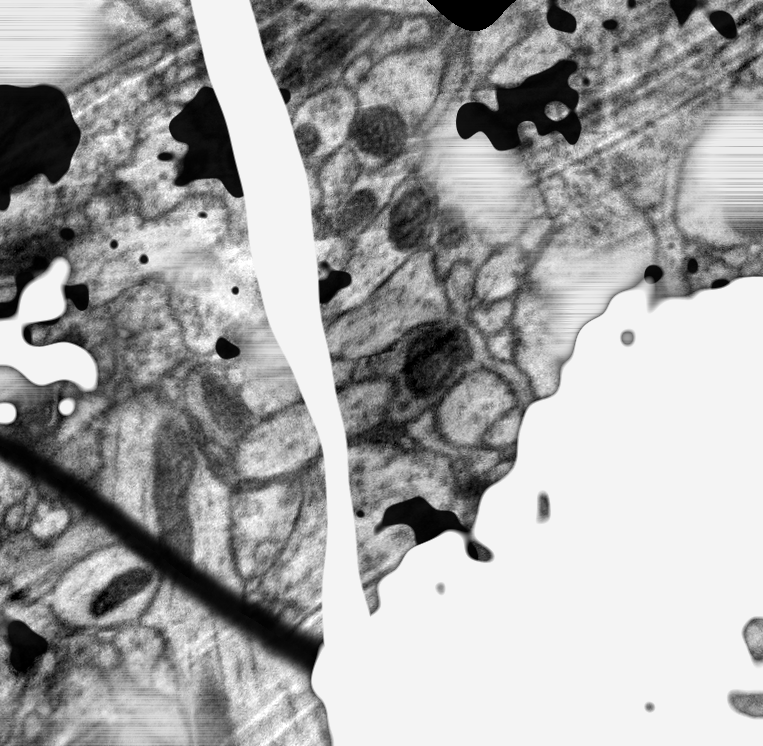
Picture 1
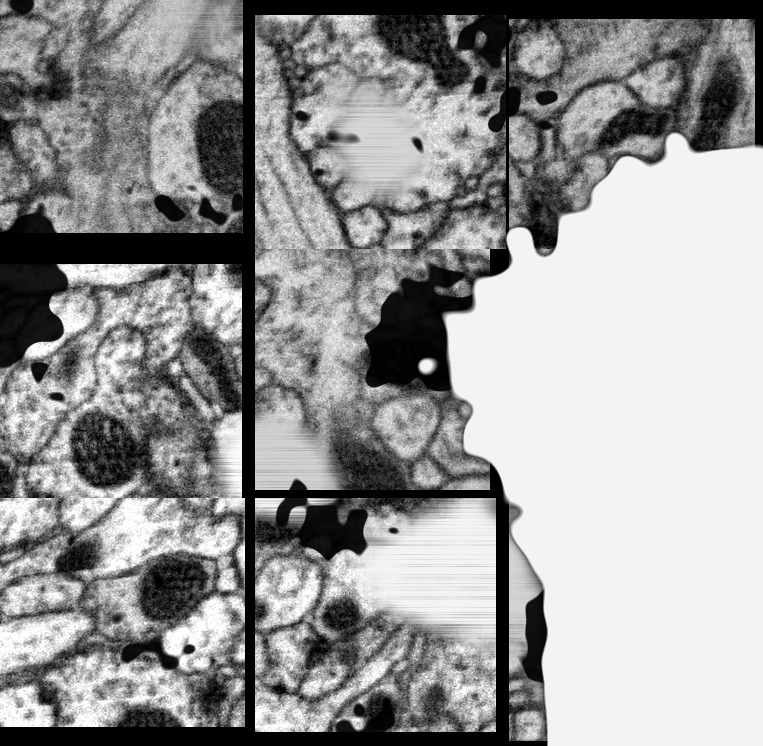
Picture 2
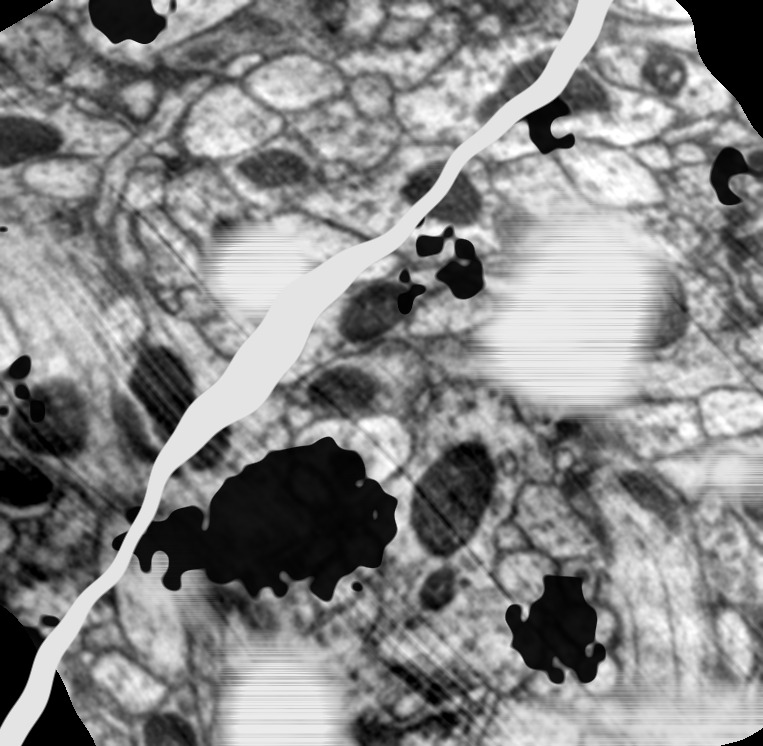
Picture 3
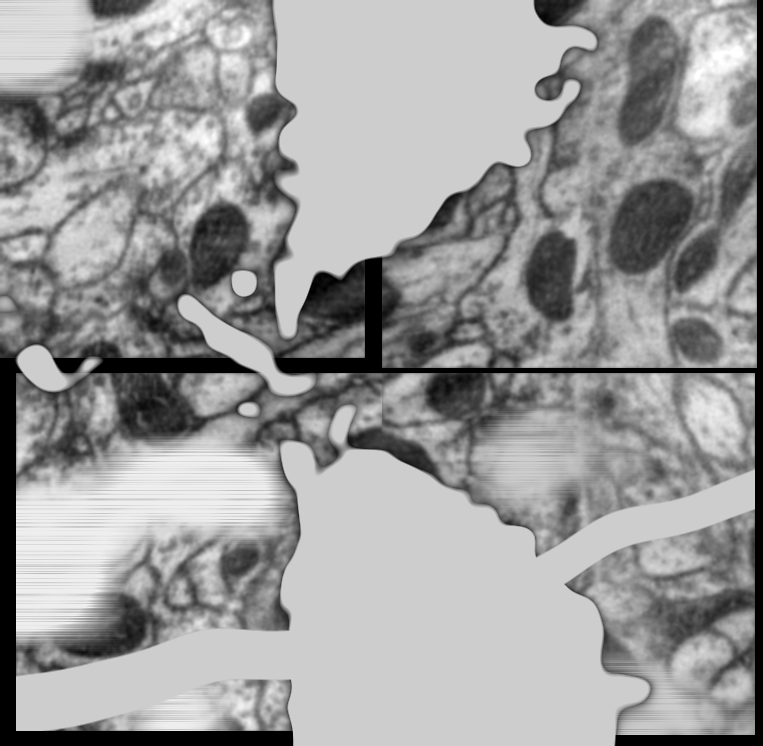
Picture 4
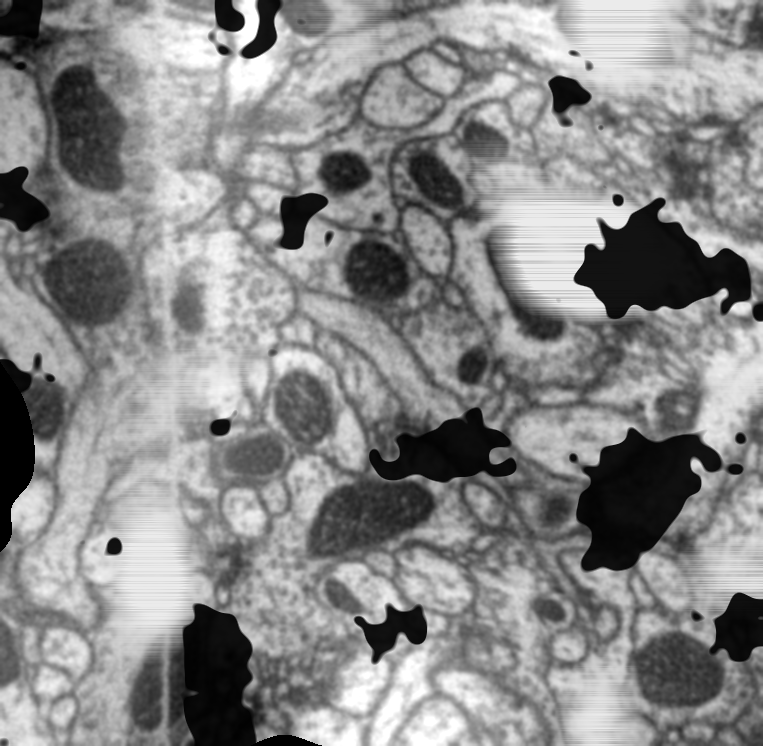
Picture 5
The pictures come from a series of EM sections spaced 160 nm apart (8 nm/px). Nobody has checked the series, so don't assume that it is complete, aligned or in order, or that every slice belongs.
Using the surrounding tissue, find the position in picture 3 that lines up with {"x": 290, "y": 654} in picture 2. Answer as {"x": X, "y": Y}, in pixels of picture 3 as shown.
{"x": 333, "y": 138}

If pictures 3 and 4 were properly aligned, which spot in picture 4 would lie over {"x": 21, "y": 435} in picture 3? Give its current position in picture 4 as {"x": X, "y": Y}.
{"x": 676, "y": 215}

